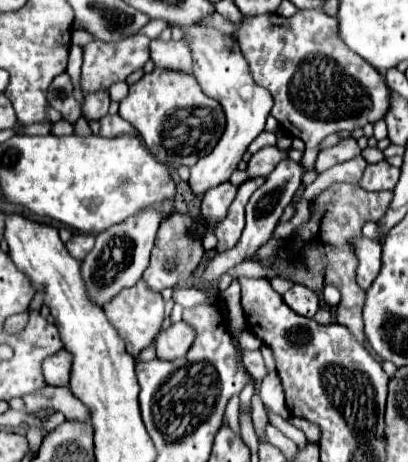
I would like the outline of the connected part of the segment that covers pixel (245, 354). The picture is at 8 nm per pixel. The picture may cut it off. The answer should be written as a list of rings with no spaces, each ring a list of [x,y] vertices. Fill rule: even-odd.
[[[243,350],[243,352],[241,352],[241,358],[243,358],[245,368],[249,370],[249,374],[251,374],[255,380],[261,380],[261,378],[267,374],[259,350]]]

